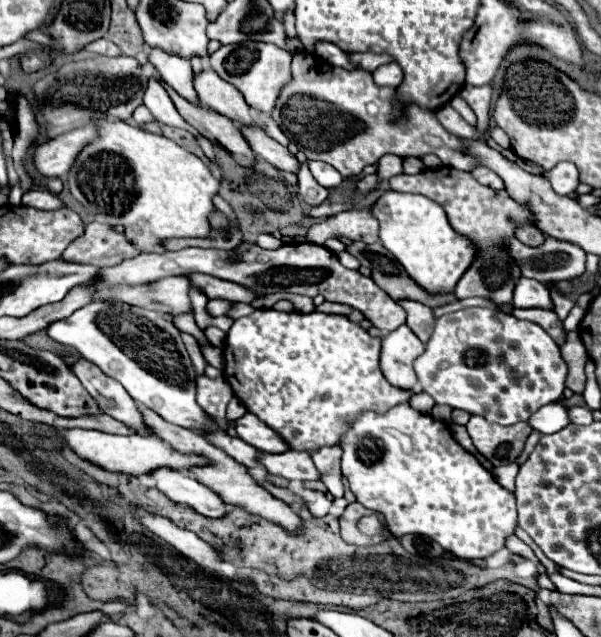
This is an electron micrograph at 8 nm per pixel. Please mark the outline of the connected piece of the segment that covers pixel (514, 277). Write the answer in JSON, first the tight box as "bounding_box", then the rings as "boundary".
{"bounding_box":[390,168,532,304],"boundary":[[[438,168],[438,170],[422,170],[414,176],[396,176],[396,178],[390,178],[390,186],[392,190],[398,190],[398,192],[422,192],[426,198],[438,202],[444,210],[446,210],[446,216],[452,224],[452,228],[456,228],[460,234],[468,236],[470,240],[474,240],[478,246],[480,246],[480,254],[476,258],[476,262],[470,266],[470,270],[462,276],[462,280],[458,282],[454,294],[456,298],[470,298],[470,296],[480,296],[480,298],[488,298],[492,300],[494,304],[510,304],[512,302],[512,292],[514,292],[514,286],[520,278],[520,270],[516,270],[516,264],[512,262],[510,256],[506,256],[506,250],[502,248],[502,238],[506,236],[514,236],[514,228],[516,224],[520,222],[532,222],[532,214],[522,210],[518,206],[517,202],[514,202],[506,190],[490,190],[488,186],[482,186],[478,184],[478,180],[474,180],[474,176],[470,172],[462,172],[462,170],[454,170],[454,168]]]}

